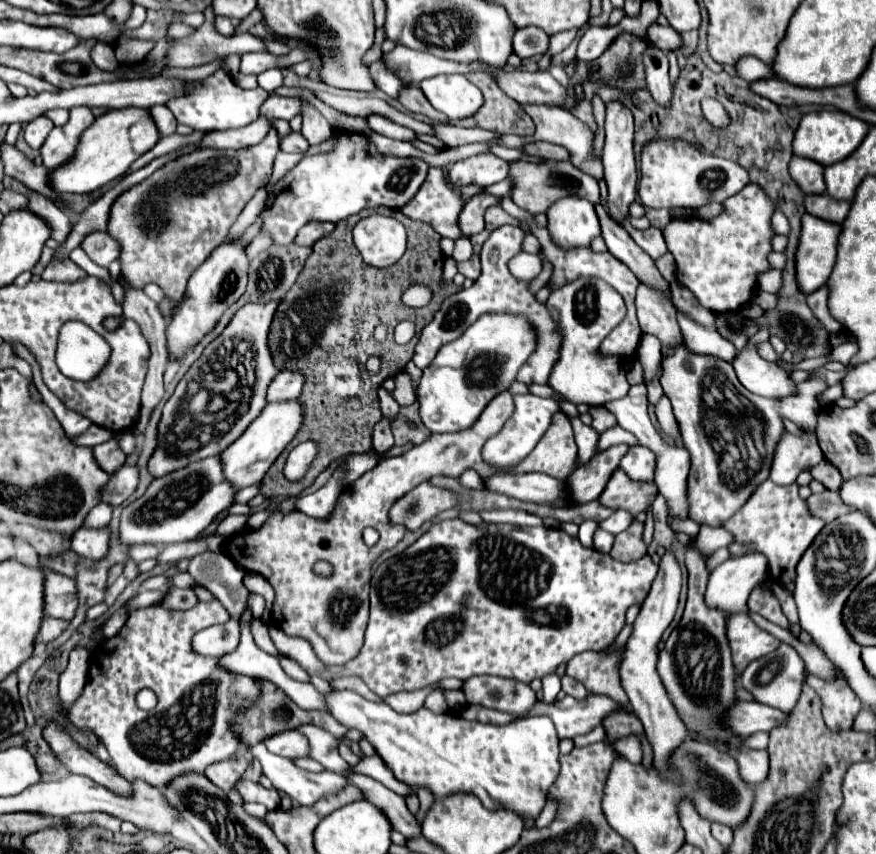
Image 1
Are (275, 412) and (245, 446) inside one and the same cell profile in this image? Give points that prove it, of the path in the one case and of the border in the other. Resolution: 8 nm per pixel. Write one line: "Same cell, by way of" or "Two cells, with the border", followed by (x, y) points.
Same cell, by way of (262, 432)

